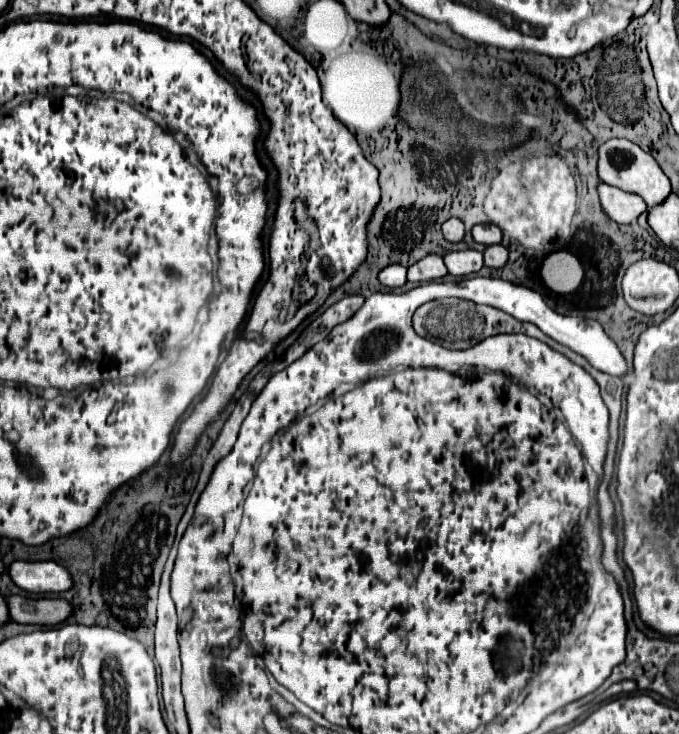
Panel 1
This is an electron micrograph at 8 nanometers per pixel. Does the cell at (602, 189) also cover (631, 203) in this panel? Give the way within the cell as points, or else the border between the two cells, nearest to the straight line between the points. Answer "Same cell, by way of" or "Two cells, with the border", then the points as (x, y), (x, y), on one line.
Same cell, by way of (617, 194)

